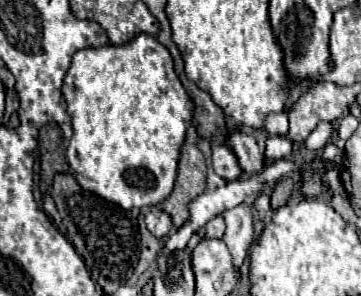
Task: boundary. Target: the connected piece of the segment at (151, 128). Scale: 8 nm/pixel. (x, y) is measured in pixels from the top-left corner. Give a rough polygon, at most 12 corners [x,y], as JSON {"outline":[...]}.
{"outline":[[142,33],[78,51],[74,179],[122,209],[174,187],[194,103]]}

